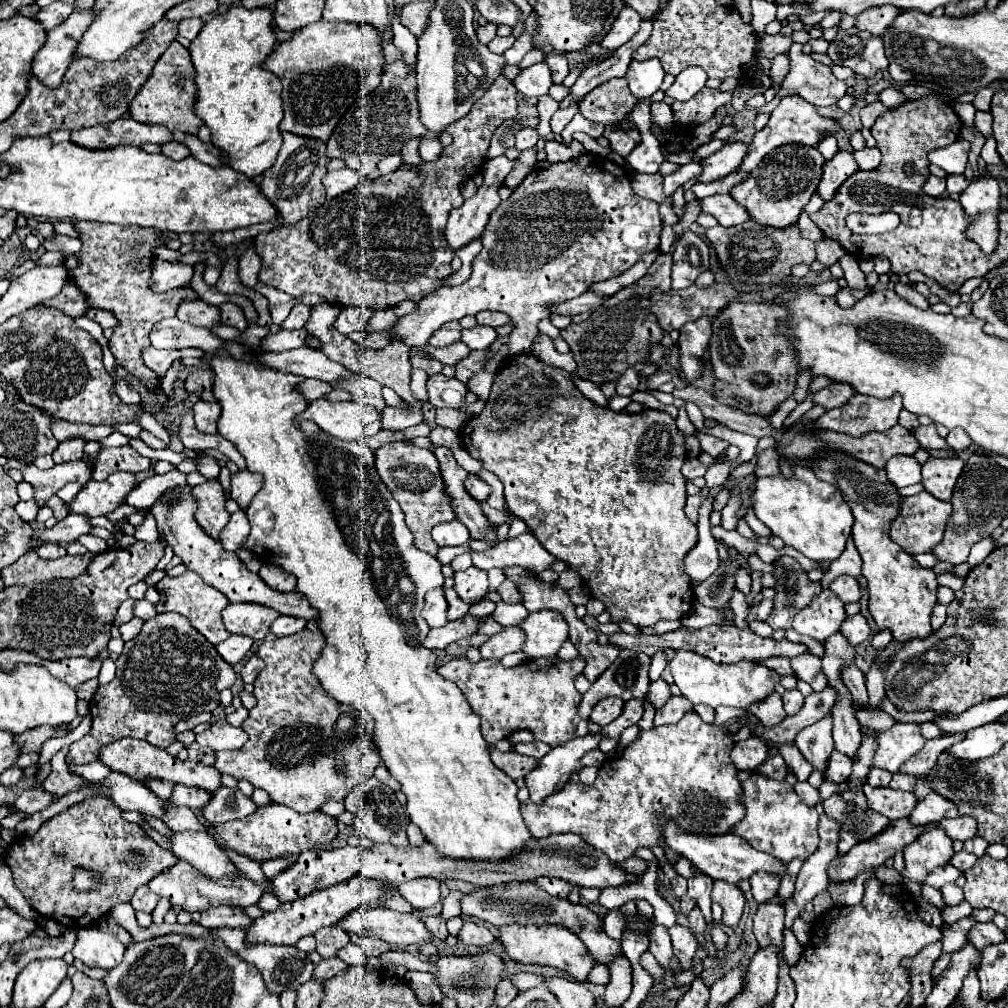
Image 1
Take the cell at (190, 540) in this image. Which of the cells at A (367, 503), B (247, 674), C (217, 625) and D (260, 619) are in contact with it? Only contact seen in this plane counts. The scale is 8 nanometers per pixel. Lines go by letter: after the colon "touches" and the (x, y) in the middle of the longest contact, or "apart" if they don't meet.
A: touches (309, 602)
B: apart
C: touches (209, 584)
D: touches (257, 603)

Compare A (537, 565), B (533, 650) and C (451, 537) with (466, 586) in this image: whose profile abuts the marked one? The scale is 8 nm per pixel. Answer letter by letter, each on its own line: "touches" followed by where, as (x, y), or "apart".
A: touches (479, 568)
B: apart
C: apart

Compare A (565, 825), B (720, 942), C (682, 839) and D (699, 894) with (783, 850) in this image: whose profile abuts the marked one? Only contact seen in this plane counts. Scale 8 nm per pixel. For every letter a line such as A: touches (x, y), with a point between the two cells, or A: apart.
A: touches (743, 806)
B: apart
C: touches (757, 848)
D: apart

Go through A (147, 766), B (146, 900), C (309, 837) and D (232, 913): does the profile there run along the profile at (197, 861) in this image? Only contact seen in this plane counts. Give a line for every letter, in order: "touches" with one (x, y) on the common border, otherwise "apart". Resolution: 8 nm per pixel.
A: apart
B: apart
C: touches (215, 839)
D: apart

